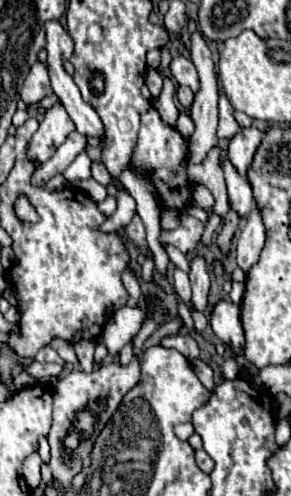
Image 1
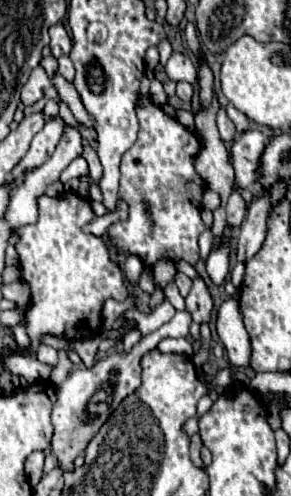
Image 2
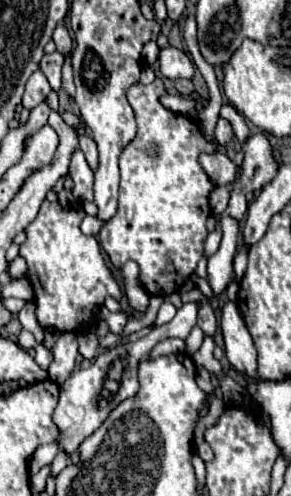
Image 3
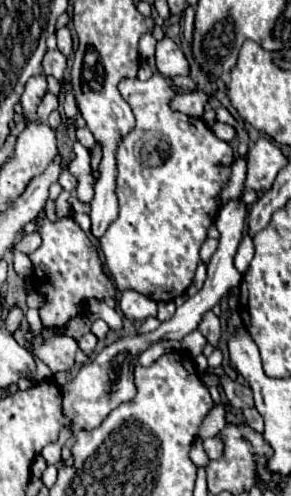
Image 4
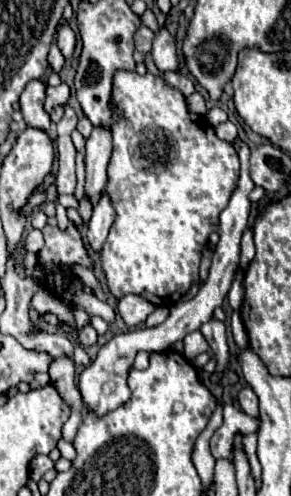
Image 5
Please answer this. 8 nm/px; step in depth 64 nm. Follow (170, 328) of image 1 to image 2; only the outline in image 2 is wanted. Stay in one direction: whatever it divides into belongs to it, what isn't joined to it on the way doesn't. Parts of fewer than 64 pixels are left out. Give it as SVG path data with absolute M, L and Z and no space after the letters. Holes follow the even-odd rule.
M176 312L174 318L170 322L166 322L164 326L160 326L158 330L150 332L148 336L144 336L128 354L112 354L106 356L102 360L98 360L90 370L74 370L68 374L68 378L56 386L56 402L54 402L54 410L52 410L52 426L54 426L54 436L52 436L52 452L58 460L58 468L62 468L64 472L74 472L74 460L78 456L84 456L84 448L88 446L88 440L92 440L92 436L96 436L96 432L100 430L100 426L108 420L108 416L114 412L114 408L118 408L118 404L132 394L138 386L140 386L140 358L154 350L158 346L158 342L162 338L178 338L178 336L188 336L188 326L190 326L192 318L188 312ZM100 388L108 388L108 408L100 414L100 416L88 416L86 406L92 400L92 396L100 390Z

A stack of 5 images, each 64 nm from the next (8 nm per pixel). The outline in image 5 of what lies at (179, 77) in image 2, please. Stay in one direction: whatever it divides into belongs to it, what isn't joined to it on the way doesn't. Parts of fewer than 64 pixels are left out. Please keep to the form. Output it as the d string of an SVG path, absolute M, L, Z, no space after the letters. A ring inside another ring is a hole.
M160 28L160 32L154 38L152 46L152 58L158 66L158 70L164 72L178 72L178 54L176 54L176 42L170 36L166 28Z

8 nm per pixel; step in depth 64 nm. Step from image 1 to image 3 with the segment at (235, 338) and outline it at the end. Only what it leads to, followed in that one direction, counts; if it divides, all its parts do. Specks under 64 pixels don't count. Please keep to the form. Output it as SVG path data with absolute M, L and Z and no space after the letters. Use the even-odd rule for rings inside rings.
M226 302L222 308L220 330L226 342L226 358L228 362L242 374L258 378L256 372L256 348L250 338L250 332L244 326L240 310L236 302Z

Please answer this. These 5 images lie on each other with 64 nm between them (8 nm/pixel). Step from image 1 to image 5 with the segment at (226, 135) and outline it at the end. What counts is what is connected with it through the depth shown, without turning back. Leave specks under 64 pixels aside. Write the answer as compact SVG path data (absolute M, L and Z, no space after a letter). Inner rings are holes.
M232 122L218 124L214 130L216 130L218 138L222 138L224 142L234 142L234 140L236 140L236 134L238 134L238 130L236 130L236 126L234 126Z

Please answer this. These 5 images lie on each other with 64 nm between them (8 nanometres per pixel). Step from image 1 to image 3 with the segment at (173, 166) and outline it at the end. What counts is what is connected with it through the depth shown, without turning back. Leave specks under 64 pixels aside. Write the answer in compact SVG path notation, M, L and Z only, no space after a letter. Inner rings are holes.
M156 78L148 86L134 84L126 94L136 114L138 134L120 154L120 218L104 224L100 230L100 242L116 266L122 268L126 260L138 262L140 282L150 294L170 294L176 292L180 284L196 270L204 252L204 238L208 234L206 218L210 214L208 194L214 184L200 168L198 156L202 152L216 150L216 146L212 146L202 136L194 120L188 120L182 114L174 114L158 102L158 98L164 94L162 80Z

